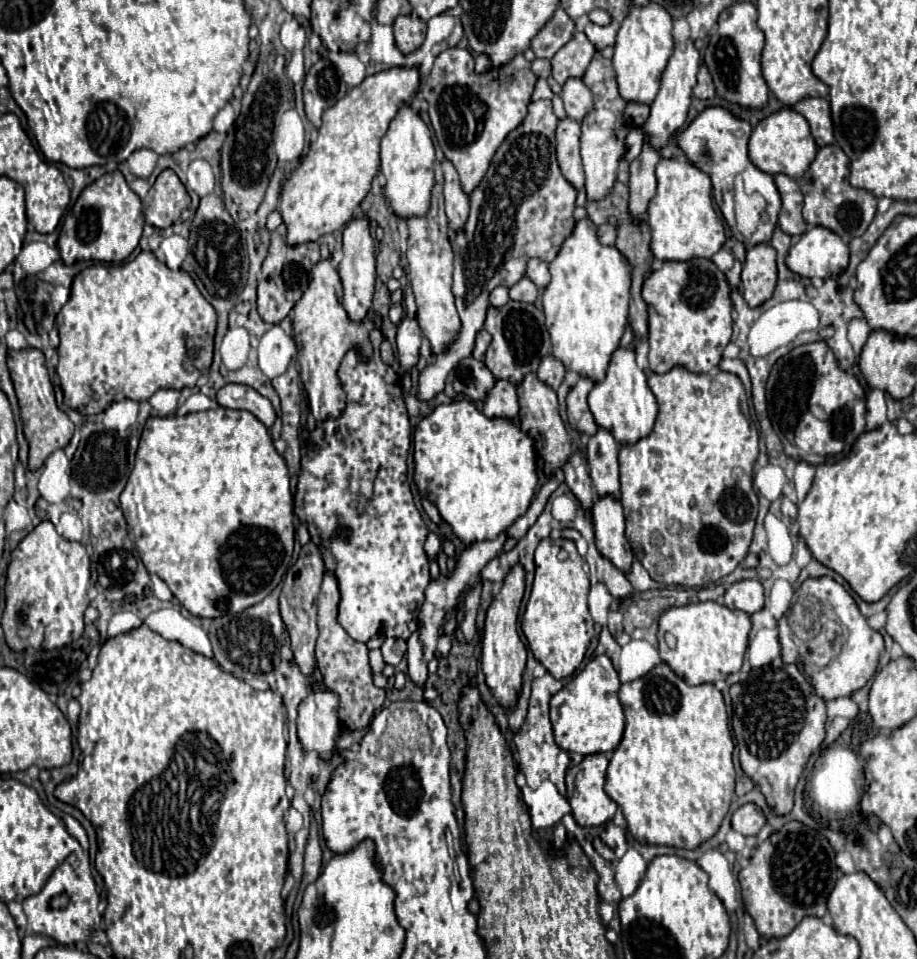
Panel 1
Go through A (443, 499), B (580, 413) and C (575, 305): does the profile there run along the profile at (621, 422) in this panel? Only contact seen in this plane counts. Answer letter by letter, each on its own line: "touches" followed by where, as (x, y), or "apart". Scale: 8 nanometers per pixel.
A: apart
B: touches (589, 409)
C: touches (607, 367)

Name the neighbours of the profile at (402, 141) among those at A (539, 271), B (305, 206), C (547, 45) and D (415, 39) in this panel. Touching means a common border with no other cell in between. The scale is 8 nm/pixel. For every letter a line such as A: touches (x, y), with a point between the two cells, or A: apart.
A: apart
B: touches (386, 132)
C: apart
D: apart

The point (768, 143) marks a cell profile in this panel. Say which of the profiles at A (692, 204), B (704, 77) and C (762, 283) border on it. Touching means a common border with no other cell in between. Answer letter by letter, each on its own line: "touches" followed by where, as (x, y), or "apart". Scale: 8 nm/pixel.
A: apart
B: apart
C: apart

